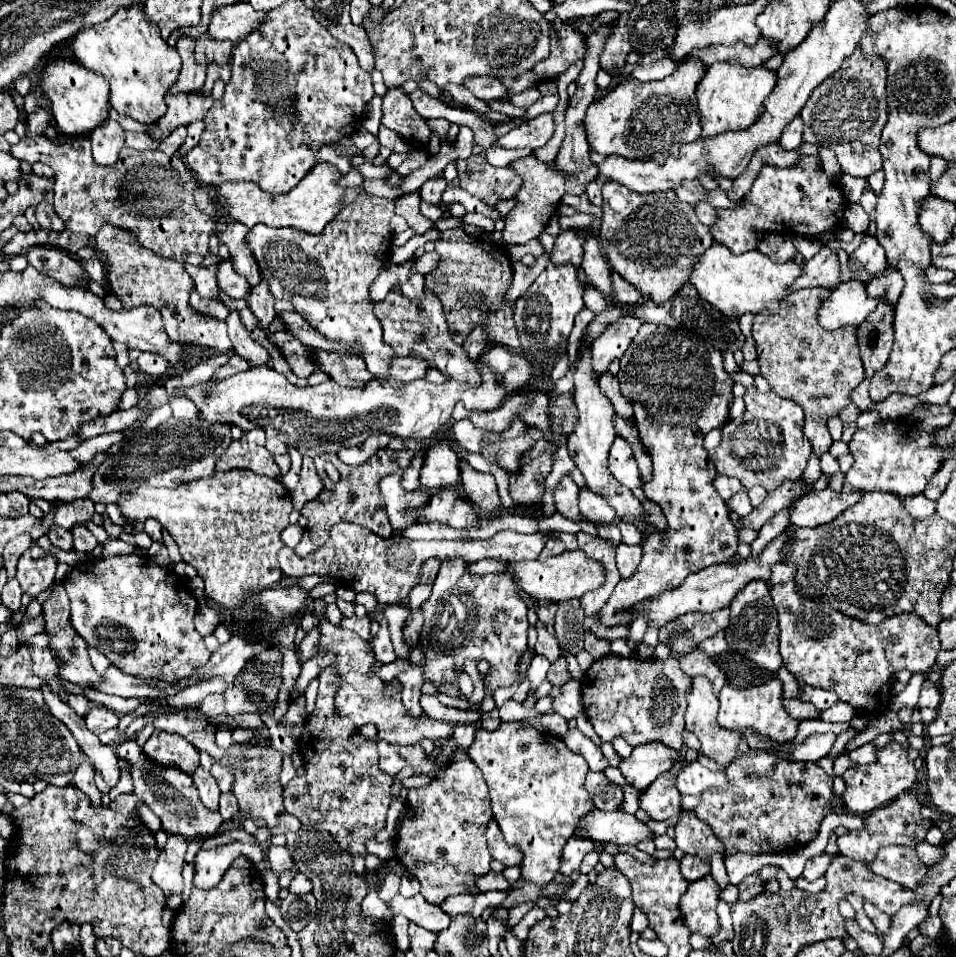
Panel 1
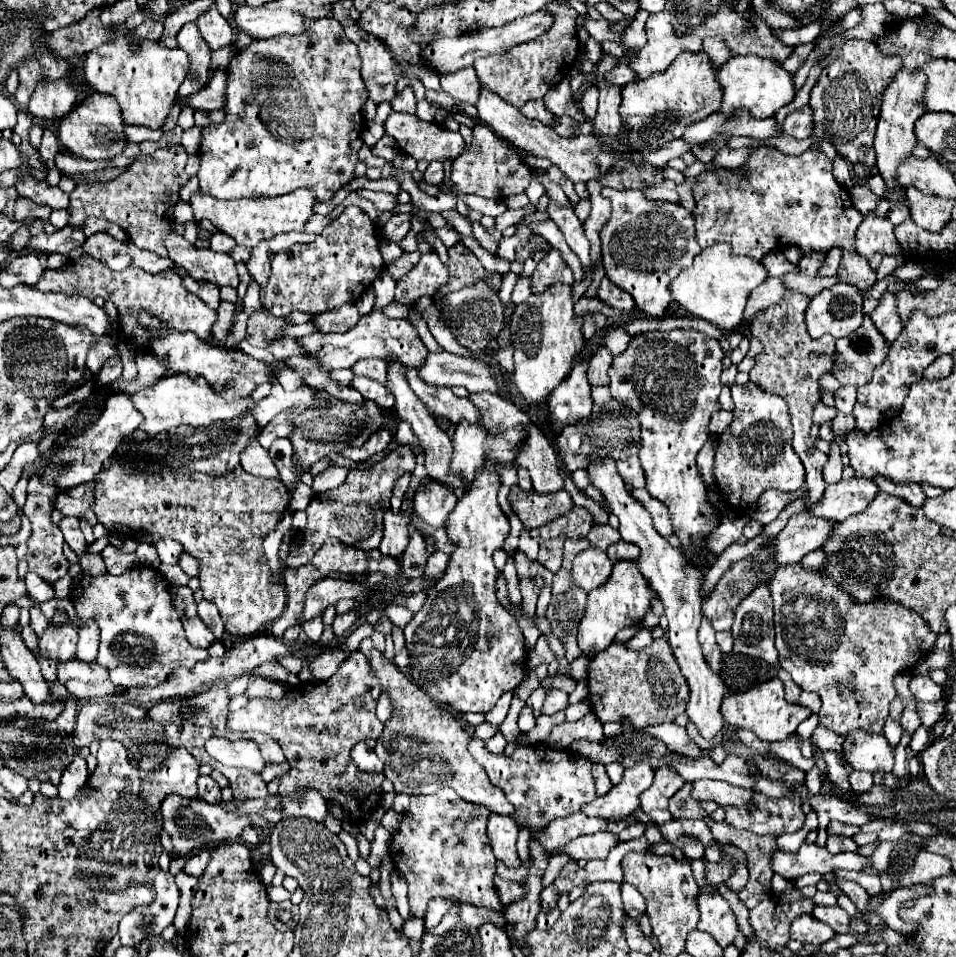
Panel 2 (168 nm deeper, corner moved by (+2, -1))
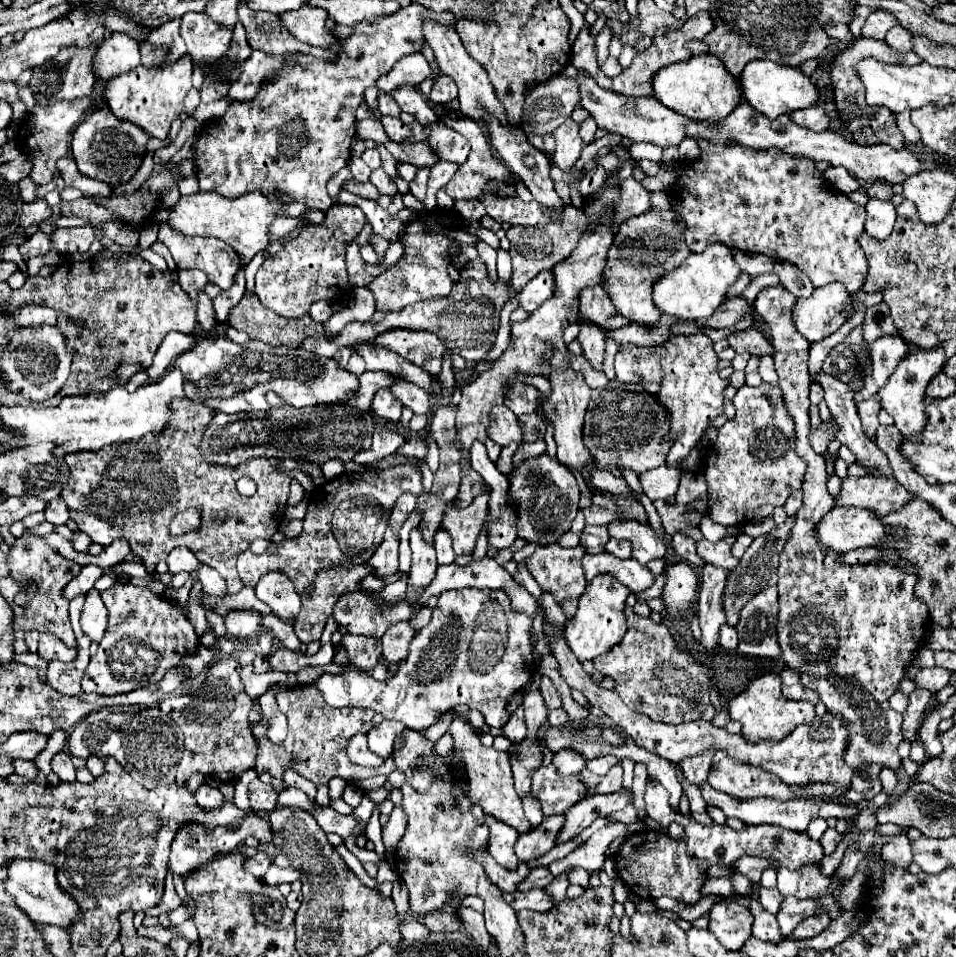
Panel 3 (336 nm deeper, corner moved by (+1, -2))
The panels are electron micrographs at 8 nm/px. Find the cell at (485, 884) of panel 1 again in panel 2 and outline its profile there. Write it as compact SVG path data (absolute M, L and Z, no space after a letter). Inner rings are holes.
M495 876L493 882L495 882L495 886L497 886L497 894L499 894L503 906L507 906L507 904L511 904L513 900L519 900L519 898L523 896L523 888L521 888L521 884L515 882L515 880L505 880L505 878Z

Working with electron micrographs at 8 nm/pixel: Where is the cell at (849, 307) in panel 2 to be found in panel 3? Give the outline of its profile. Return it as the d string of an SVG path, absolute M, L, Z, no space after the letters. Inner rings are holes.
M842 283L814 289L808 299L800 297L794 305L794 325L810 343L822 341L844 325L844 305L850 307L850 293Z

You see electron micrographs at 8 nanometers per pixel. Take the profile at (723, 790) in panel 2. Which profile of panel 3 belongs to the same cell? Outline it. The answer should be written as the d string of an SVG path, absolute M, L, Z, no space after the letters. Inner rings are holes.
M704 783L700 787L702 791L702 797L706 799L708 805L716 805L720 807L728 817L736 817L748 825L762 825L762 823L768 823L768 825L778 825L778 827L784 827L784 829L790 829L790 831L806 831L810 821L820 817L820 819L828 819L828 817L840 817L840 819L852 819L860 813L860 805L838 805L834 801L826 801L826 803L814 803L814 801L806 801L806 799L796 799L796 801L774 801L774 799L738 799L738 797L732 797L732 795L726 795L726 793L720 793L720 791L714 791L708 783Z

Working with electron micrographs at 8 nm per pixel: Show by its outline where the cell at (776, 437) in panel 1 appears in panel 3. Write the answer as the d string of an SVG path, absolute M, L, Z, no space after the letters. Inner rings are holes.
M762 383L758 387L748 387L748 385L742 385L734 397L734 405L736 405L736 417L730 419L726 425L722 425L718 429L718 439L716 443L712 445L712 451L710 455L706 457L706 463L704 463L704 469L702 469L702 475L706 479L706 485L708 485L708 517L714 521L714 517L718 517L720 521L714 521L714 523L720 523L720 525L742 525L746 521L754 521L754 519L770 519L774 509L776 507L782 507L786 503L786 499L790 497L792 491L800 489L802 487L802 479L804 479L804 473L806 473L806 463L804 459L800 459L794 451L794 421L790 419L788 411L786 411L786 405L784 405L784 399L782 399L782 393L780 393L780 387L774 387L774 385L768 385L768 383Z

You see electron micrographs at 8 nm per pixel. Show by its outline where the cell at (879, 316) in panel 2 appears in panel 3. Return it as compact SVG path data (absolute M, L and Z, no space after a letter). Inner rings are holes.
M884 335L870 345L872 357L872 379L878 387L886 385L886 379L894 373L898 363L908 355L908 345L902 337Z

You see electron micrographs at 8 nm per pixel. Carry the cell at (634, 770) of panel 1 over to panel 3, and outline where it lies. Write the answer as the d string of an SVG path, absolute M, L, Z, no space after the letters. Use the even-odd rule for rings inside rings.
M618 791L618 793L610 793L610 795L592 795L588 799L574 803L574 807L570 807L570 811L566 811L566 815L564 815L566 823L564 823L562 831L558 833L558 843L572 841L584 829L588 829L602 813L620 811L630 803L630 799L632 799L630 793Z

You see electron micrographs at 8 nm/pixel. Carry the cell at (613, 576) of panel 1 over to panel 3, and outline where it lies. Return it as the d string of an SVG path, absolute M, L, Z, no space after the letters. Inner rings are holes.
M614 521L608 529L614 539L630 541L632 557L644 565L652 559L660 559L666 555L666 545L658 539L650 525L642 525L636 521Z

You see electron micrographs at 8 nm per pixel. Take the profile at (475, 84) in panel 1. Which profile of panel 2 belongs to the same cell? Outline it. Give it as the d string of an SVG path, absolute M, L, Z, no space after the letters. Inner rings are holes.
M463 68L441 78L441 88L467 104L477 104L477 94L481 92L481 82L475 74L475 68Z

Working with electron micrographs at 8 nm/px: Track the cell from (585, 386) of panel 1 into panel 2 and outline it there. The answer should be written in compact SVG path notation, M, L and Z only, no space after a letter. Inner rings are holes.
M595 458L593 462L589 462L587 476L591 480L591 486L595 486L603 494L603 506L607 506L607 510L619 518L619 534L621 534L621 538L625 542L633 542L633 544L637 544L641 548L641 554L637 558L639 570L649 580L649 584L659 594L659 598L661 598L661 602L665 606L665 616L667 616L667 622L669 622L667 640L669 640L671 650L673 650L673 654L675 654L675 658L679 662L681 674L685 676L685 680L689 684L689 702L687 702L685 714L697 726L699 734L705 740L715 740L715 736L725 726L725 722L721 718L721 712L719 712L721 700L725 696L725 684L705 664L703 654L701 654L701 646L697 642L699 622L703 618L703 614L701 614L703 598L699 594L699 576L701 576L701 572L699 572L697 566L693 566L681 554L679 548L671 546L655 530L651 514L641 504L637 504L637 500L627 492L625 484L623 484L617 468L615 468L615 462L611 458Z

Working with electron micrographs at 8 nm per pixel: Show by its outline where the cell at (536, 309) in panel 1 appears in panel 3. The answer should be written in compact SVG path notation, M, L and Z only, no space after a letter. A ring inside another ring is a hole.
M572 369L568 371L554 371L550 377L552 383L552 395L542 403L542 413L554 421L554 441L558 445L558 461L562 461L568 469L582 473L586 467L594 465L594 457L590 455L590 451L586 449L586 445L582 443L582 427L584 427L584 415L588 409L588 401L590 401L590 387L586 385L584 377L574 373Z

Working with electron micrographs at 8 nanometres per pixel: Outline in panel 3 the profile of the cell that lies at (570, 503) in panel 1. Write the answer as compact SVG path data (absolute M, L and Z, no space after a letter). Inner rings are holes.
M494 405L490 409L490 431L488 437L498 445L508 445L512 441L522 443L522 431L518 427L516 415L506 405Z

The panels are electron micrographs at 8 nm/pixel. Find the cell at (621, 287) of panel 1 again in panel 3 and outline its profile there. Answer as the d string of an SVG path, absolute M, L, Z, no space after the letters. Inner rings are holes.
M586 287L586 291L582 291L582 295L578 295L578 303L580 303L580 313L598 323L602 329L618 329L622 325L626 325L628 321L616 313L610 297L606 295L604 287Z

